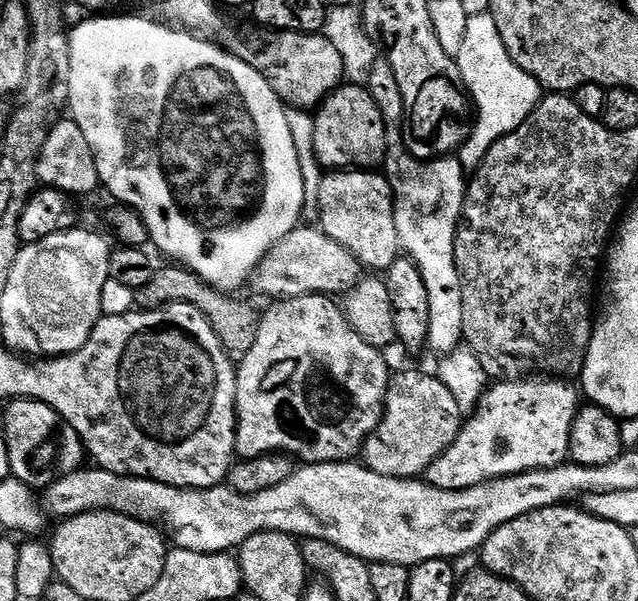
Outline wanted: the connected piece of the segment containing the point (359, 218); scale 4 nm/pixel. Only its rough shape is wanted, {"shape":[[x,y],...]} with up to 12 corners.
{"shape":[[378,170],[327,171],[317,223],[367,269],[400,259]]}

